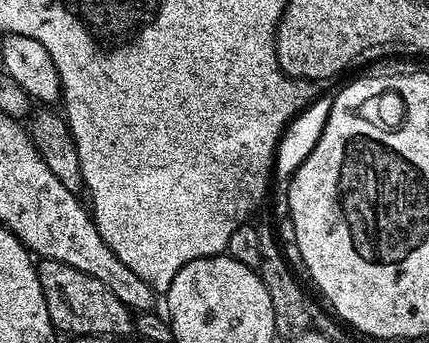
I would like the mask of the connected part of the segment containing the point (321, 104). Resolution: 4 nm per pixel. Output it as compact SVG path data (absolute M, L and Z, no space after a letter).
M321 93L308 105L305 110L297 114L287 126L280 143L276 145L276 156L274 159L274 185L270 190L270 203L272 202L272 214L274 219L275 235L279 241L280 251L288 264L288 268L295 274L296 278L304 280L308 278L308 269L302 260L302 252L298 252L298 240L294 236L294 220L290 216L290 200L288 199L288 185L292 182L294 172L314 152L314 144L322 136L322 128L326 128L326 120L330 116L333 95Z

